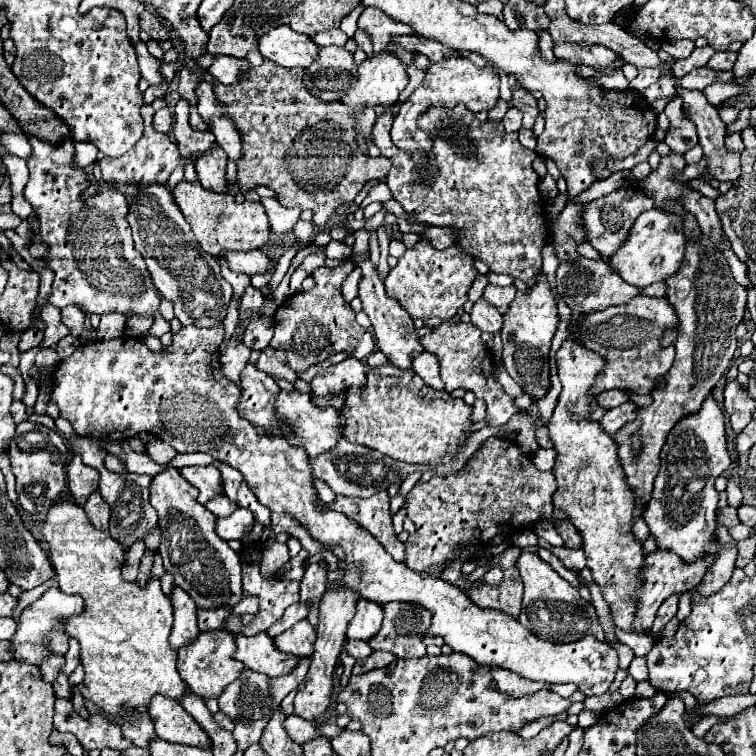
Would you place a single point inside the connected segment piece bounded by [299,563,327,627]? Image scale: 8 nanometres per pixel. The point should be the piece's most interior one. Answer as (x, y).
(312, 586)

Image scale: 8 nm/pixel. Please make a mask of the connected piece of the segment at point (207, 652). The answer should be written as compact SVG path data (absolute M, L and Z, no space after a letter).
M207 631L207 633L199 633L197 643L191 643L189 647L183 647L179 653L179 661L177 661L177 671L181 675L181 679L185 681L185 685L199 697L203 699L217 699L223 689L233 683L235 679L239 679L239 673L243 671L243 663L241 661L233 661L233 633L229 631Z

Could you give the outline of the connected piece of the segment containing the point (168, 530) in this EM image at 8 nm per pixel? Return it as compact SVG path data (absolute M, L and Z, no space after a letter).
M167 467L163 473L155 475L149 485L151 493L151 505L157 511L157 525L161 529L161 545L159 555L163 557L163 567L169 571L175 579L175 585L179 585L185 593L189 593L197 607L223 607L223 605L237 605L241 601L241 561L239 555L213 531L215 515L205 509L205 505L197 503L197 489L189 487L179 475L177 469Z

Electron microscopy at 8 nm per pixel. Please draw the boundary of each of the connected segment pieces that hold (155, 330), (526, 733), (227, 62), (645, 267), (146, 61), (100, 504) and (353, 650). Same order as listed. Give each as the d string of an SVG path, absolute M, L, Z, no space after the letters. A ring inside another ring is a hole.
M157 315L157 317L153 319L153 327L149 329L149 333L155 335L155 337L159 337L159 335L163 335L163 333L169 333L169 331L171 331L171 325L169 325L169 321L165 321L161 315Z
M565 711L559 715L555 716L548 716L548 717L541 717L538 720L535 720L531 723L526 724L519 732L518 734L525 738L525 739L531 739L535 737L542 729L548 727L551 725L551 723L554 723L558 720L566 720L568 717L568 713Z
M219 55L215 57L215 61L211 63L211 67L207 69L219 83L223 85L231 85L233 81L237 81L237 75L241 75L241 71L247 71L249 63L245 59L233 59L229 55Z
M651 209L637 217L637 221L629 229L629 235L623 241L623 245L609 257L609 267L625 283L629 283L637 289L645 289L651 283L665 281L667 277L671 277L677 271L677 267L681 265L683 253L685 253L685 233L683 233L681 217L673 215L673 213L663 213L659 209ZM657 255L661 255L663 259L661 259L661 263L655 265L653 259Z
M141 41L135 43L135 53L137 55L137 61L139 61L141 77L145 77L151 85L159 85L159 83L163 83L163 77L161 77L161 73L157 71L159 65L161 65L161 61L157 61L155 57L149 55L147 45L141 43Z
M93 491L85 503L85 513L89 515L93 527L97 529L105 529L109 525L109 505L105 503L105 499L101 497L99 491Z
M347 641L347 653L355 659L365 659L367 655L371 655L373 649L367 647L367 643L353 643L353 641Z

